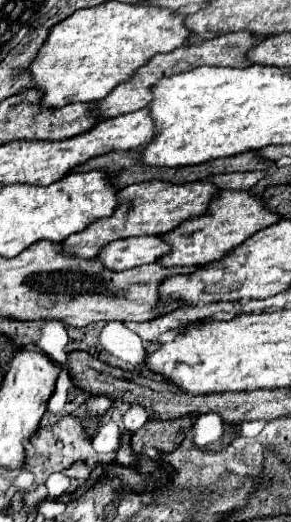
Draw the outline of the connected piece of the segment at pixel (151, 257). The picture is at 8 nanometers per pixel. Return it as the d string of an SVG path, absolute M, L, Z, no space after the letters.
M128 237L102 247L96 259L110 271L124 271L144 263L154 263L158 257L166 255L170 247L160 237Z

